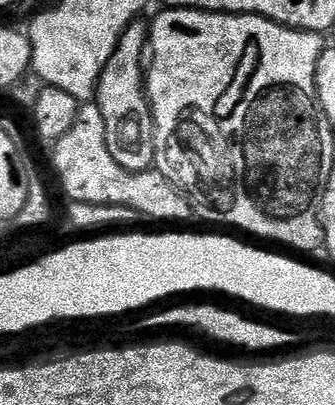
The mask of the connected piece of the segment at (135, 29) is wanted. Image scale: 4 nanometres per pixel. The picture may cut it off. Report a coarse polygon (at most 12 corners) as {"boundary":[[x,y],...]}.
{"boundary":[[131,23],[98,79],[108,153],[155,166],[148,27]]}

